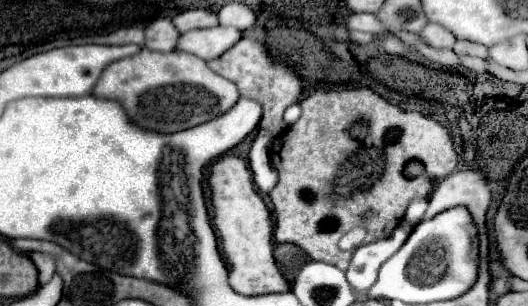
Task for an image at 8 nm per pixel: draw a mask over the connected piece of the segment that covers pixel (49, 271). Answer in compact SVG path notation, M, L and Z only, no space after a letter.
M30 253L30 259L34 261L34 265L40 271L40 285L48 283L48 279L52 279L52 275L56 271L56 261L52 259L52 255L48 255L48 253Z

